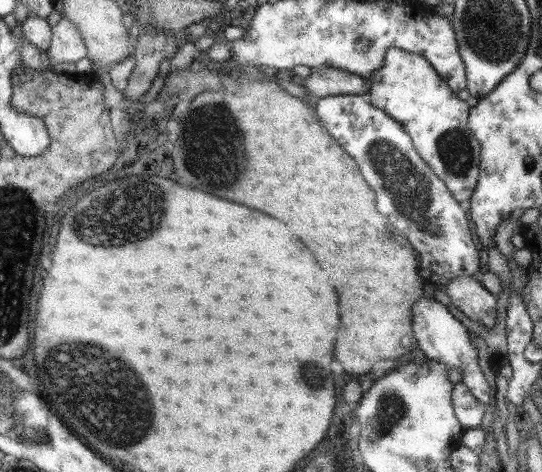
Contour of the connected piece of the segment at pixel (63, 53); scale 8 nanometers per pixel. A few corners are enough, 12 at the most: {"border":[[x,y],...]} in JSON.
{"border":[[70,19],[52,30],[47,53],[54,66],[73,66],[88,47]]}

